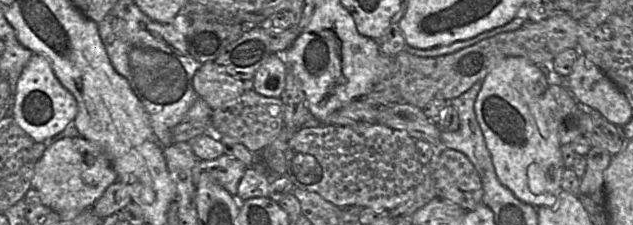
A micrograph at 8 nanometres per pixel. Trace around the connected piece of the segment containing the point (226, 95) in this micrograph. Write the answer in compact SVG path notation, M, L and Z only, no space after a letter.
M215 62L201 65L193 77L193 87L213 111L229 107L244 92L243 81L223 72Z

